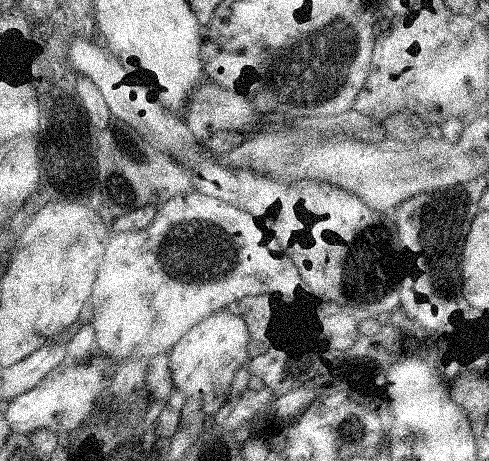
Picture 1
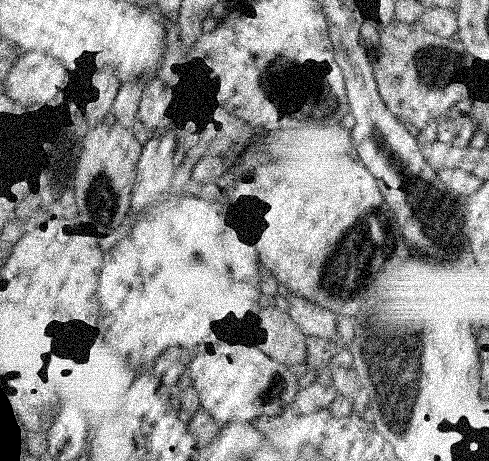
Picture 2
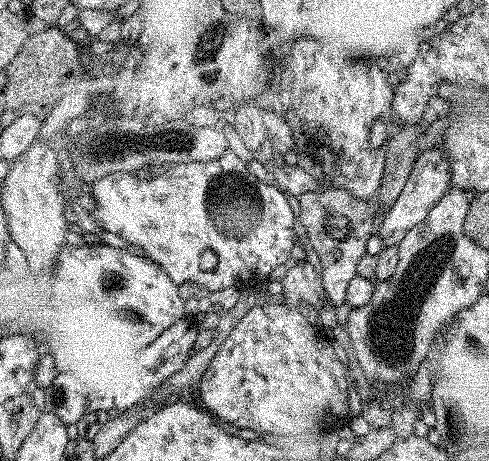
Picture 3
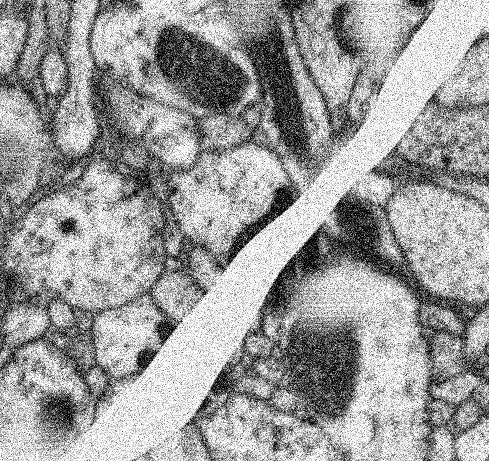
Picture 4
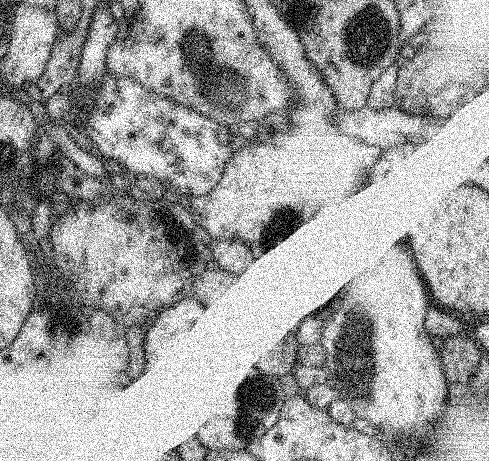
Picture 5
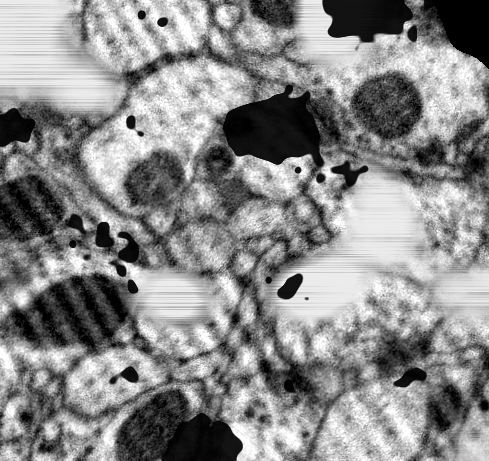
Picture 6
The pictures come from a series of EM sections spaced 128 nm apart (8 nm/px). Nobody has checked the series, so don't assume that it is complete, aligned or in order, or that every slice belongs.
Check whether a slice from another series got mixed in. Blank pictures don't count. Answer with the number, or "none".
3

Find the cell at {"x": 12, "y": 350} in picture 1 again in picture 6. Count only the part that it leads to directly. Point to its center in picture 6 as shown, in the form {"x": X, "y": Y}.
{"x": 374, "y": 430}

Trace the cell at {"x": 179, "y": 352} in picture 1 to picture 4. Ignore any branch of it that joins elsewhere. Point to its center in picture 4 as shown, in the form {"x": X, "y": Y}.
{"x": 137, "y": 340}

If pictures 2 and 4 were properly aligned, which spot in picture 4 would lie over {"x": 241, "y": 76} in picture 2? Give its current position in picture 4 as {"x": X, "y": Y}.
{"x": 133, "y": 49}

